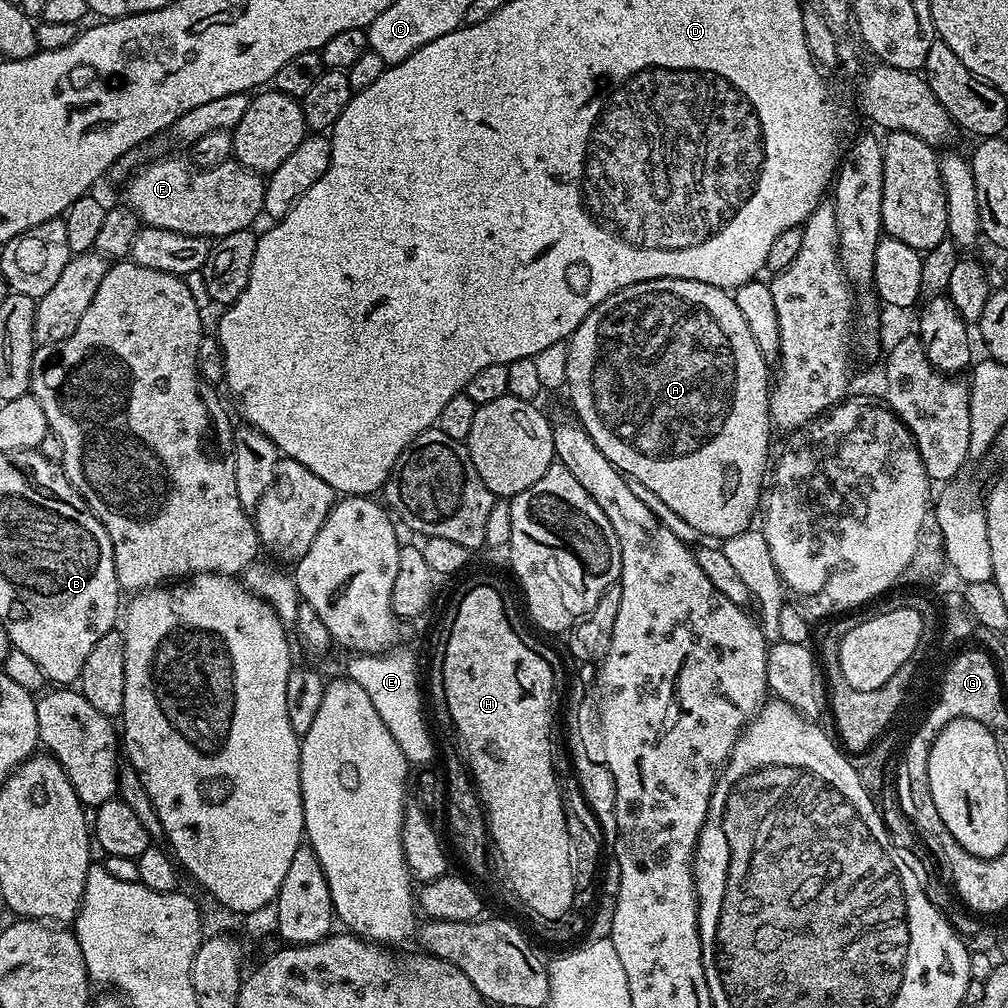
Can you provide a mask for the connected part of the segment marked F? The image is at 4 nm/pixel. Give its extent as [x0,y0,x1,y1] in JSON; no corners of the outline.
[126,156,265,238]

